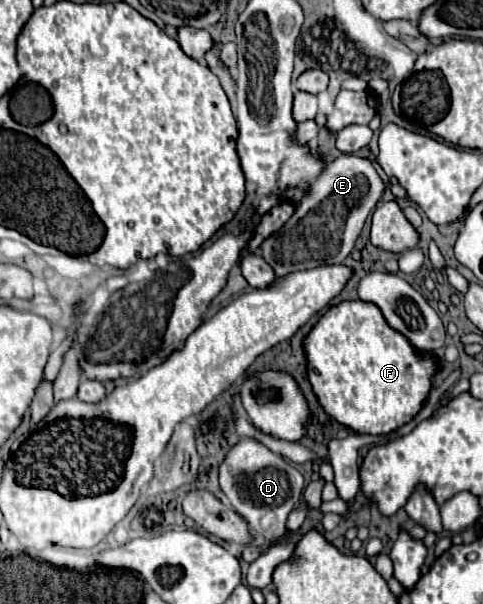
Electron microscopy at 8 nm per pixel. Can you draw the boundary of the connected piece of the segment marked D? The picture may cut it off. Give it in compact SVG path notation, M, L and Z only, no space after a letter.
M244 437L230 447L224 461L220 463L220 487L236 513L242 515L256 533L270 541L286 533L286 517L296 507L296 503L300 503L304 477L266 445L252 437Z

